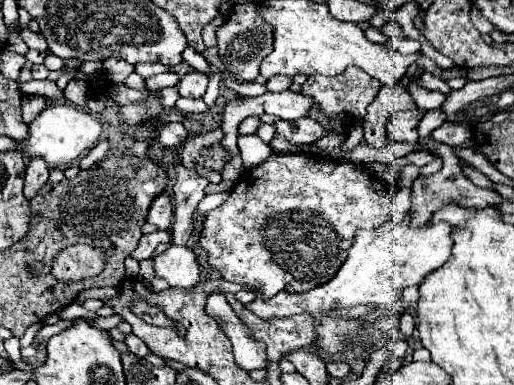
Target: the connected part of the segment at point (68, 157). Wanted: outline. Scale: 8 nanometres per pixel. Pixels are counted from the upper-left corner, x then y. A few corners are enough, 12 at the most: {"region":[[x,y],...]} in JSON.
{"region":[[68,105],[46,107],[20,151],[66,167],[92,149],[102,121]]}

